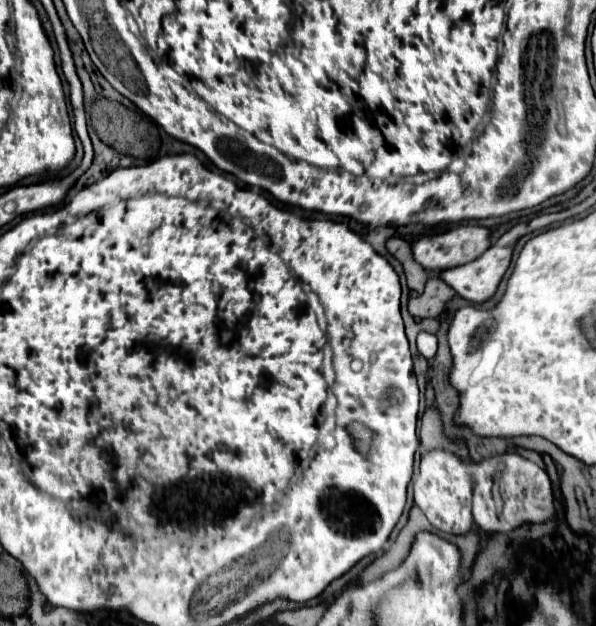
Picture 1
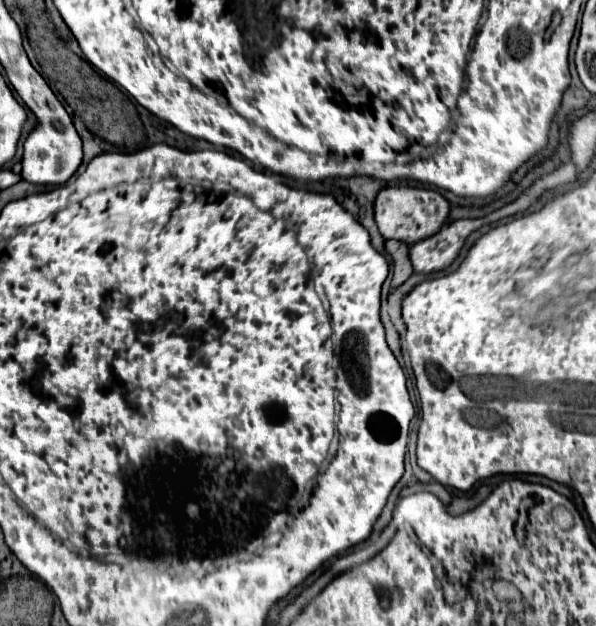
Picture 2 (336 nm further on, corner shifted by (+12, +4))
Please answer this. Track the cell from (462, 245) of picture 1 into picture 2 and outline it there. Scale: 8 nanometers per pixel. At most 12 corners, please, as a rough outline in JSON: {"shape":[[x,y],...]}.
{"shape":[[386,186],[374,214],[380,234],[414,244],[448,220],[430,188]]}

